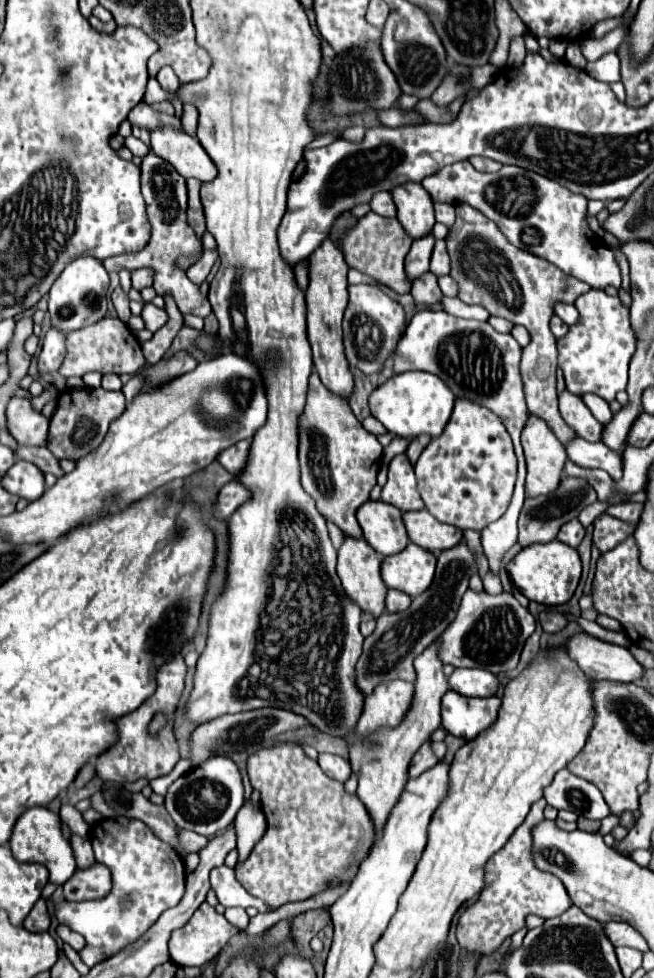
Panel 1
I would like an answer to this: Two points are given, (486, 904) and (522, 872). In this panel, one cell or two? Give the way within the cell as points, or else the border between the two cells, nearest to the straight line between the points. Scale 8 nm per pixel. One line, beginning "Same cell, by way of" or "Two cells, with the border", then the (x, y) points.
Same cell, by way of (492, 900)

